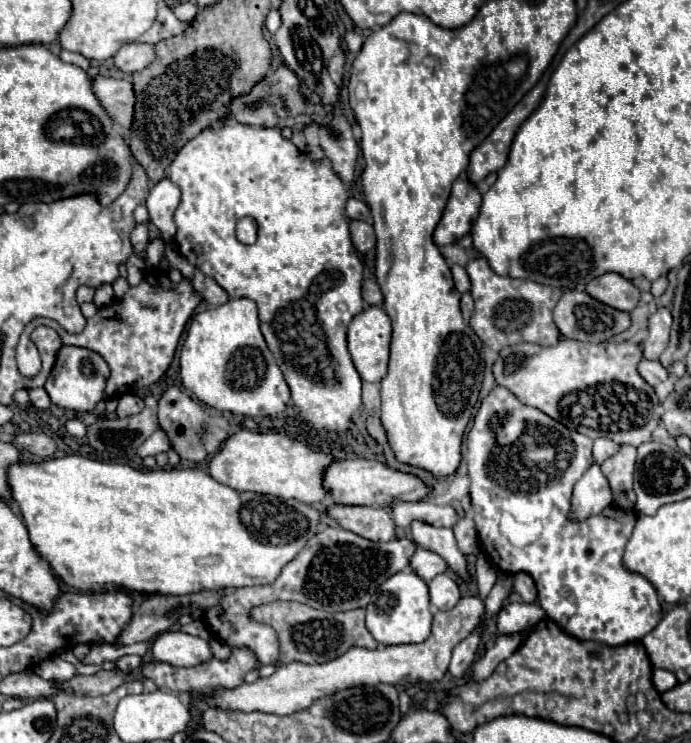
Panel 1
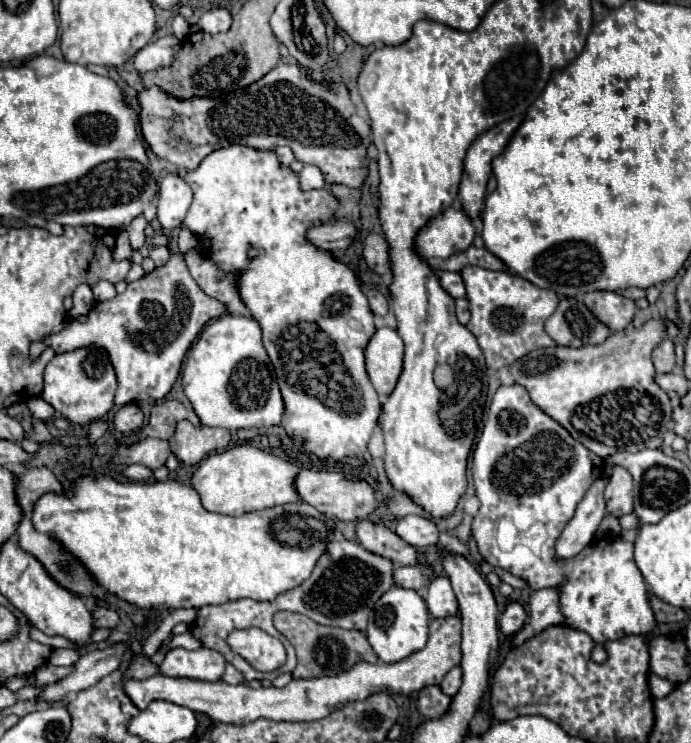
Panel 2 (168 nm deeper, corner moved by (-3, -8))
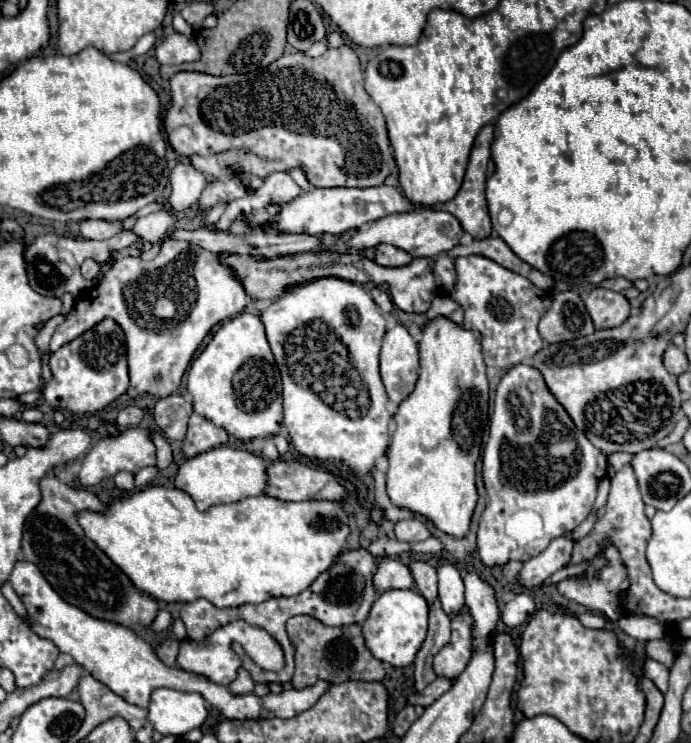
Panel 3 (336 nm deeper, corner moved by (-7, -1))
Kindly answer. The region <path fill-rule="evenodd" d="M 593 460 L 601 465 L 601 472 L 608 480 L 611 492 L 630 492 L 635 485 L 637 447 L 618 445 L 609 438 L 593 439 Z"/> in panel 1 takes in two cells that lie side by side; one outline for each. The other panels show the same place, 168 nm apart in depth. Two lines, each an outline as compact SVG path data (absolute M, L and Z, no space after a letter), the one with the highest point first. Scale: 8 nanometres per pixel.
M601 437L593 439L593 460L594 463L601 465L604 459L608 459L610 456L620 451L621 445L618 445L609 438Z
M621 445L620 451L601 464L601 472L608 480L611 492L619 495L620 492L630 492L635 485L637 461L637 447Z

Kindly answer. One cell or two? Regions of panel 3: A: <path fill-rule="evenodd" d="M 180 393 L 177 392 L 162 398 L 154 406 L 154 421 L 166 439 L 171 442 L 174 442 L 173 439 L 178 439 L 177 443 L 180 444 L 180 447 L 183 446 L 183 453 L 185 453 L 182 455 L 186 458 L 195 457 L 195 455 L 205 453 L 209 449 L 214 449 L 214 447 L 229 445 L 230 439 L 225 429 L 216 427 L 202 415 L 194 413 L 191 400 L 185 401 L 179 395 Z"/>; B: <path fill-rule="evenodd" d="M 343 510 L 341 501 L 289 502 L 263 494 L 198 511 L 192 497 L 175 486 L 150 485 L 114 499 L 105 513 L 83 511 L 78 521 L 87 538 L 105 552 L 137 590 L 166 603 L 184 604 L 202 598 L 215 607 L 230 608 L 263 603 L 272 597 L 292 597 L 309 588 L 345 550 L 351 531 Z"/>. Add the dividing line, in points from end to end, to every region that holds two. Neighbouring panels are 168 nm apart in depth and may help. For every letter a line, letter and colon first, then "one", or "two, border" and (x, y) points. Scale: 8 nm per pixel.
A: two, border (193, 412), (188, 418), (185, 436), (180, 443)
B: one

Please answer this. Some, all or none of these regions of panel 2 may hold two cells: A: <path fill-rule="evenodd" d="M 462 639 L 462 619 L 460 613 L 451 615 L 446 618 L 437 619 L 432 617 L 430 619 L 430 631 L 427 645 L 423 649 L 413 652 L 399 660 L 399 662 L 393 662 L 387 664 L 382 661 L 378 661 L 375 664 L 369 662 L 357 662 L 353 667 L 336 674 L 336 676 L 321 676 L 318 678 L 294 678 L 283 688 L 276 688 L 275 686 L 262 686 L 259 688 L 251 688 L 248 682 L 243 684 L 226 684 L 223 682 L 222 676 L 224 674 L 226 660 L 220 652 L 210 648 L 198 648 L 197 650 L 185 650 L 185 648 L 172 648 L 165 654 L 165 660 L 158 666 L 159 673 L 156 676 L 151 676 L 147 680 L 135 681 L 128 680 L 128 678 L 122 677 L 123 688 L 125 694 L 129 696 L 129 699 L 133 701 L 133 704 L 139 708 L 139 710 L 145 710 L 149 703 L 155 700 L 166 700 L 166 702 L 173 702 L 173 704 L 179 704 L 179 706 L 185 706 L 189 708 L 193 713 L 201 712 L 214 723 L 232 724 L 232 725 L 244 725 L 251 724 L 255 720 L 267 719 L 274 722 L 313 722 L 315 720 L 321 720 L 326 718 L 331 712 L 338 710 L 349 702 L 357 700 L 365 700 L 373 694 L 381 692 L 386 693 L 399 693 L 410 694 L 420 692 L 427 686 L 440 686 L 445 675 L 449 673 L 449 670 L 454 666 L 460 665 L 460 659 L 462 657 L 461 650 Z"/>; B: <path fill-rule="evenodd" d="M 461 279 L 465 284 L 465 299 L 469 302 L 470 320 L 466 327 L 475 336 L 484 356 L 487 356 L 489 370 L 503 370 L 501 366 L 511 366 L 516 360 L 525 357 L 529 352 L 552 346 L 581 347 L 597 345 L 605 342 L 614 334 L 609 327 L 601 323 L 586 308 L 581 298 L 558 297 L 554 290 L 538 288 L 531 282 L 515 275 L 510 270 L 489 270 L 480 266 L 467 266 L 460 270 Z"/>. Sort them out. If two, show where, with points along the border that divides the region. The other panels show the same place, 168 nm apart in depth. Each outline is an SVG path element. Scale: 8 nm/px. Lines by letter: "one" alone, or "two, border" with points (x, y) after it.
A: two, border (158, 673), (171, 677), (190, 677), (207, 681), (221, 680)
B: two, border (561, 298), (554, 312), (544, 322), (544, 330), (556, 344)

